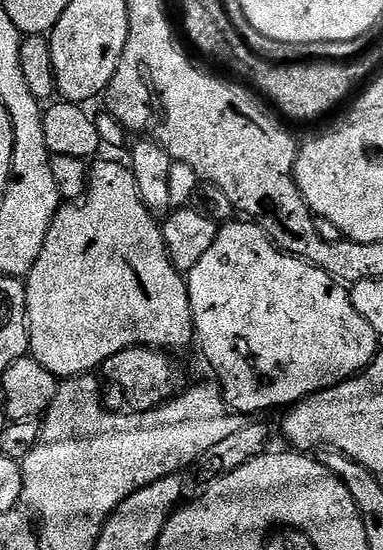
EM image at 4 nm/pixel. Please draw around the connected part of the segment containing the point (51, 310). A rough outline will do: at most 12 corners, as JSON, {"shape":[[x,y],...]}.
{"shape":[[96,161],[26,275],[60,380],[192,345],[130,165]]}

